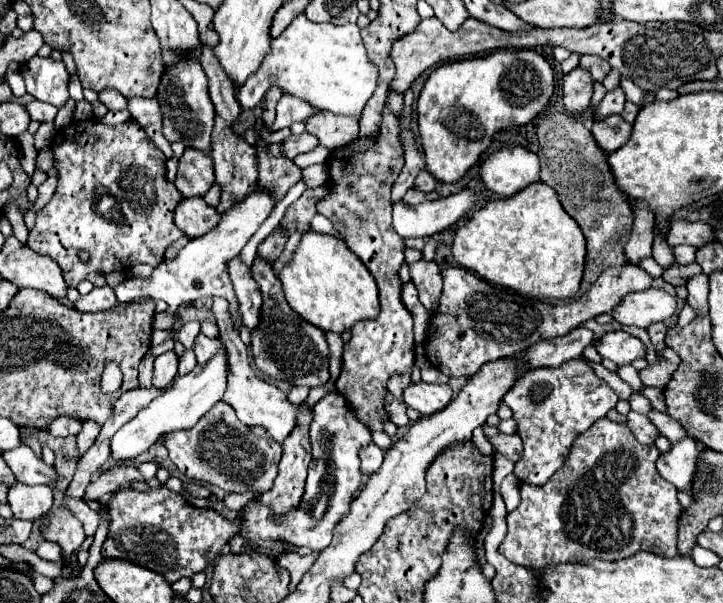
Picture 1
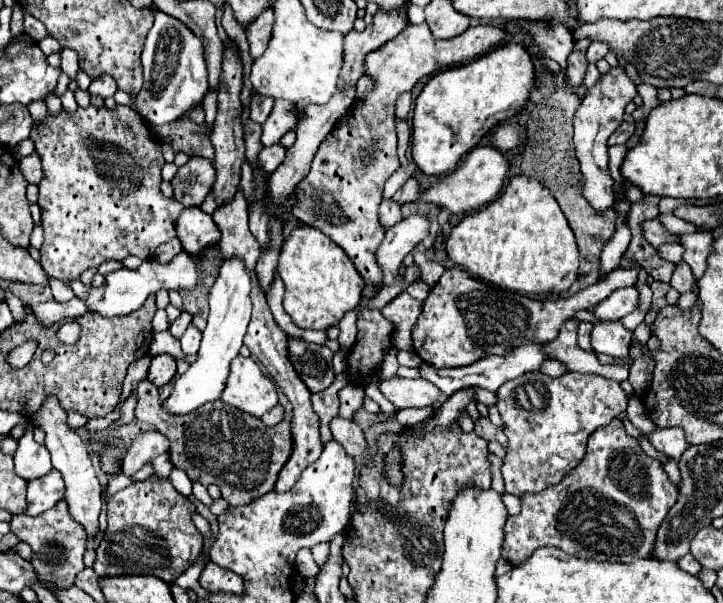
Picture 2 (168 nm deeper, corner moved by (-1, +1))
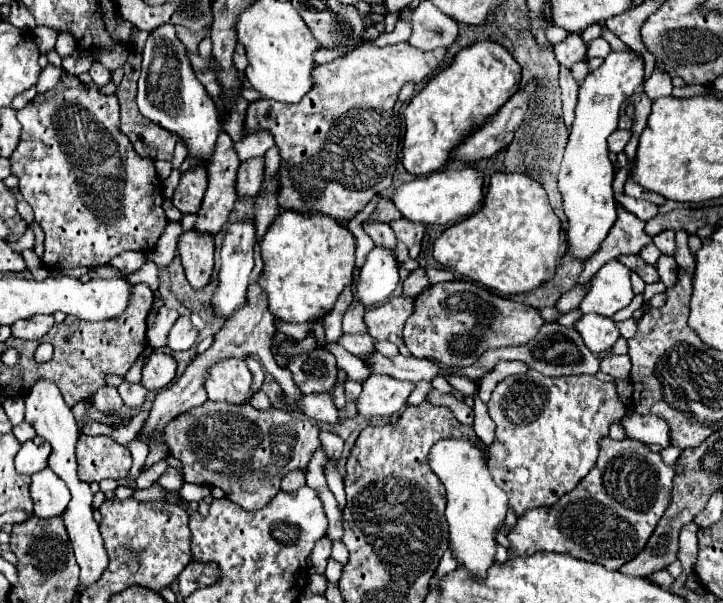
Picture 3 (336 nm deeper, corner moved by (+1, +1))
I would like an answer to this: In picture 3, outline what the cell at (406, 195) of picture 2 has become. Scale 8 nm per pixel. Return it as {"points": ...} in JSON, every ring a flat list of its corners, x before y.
{"points":[[388,197,380,199,374,213,370,215,370,221,380,221,380,223,392,223,394,219,400,219,400,211,396,211,392,207,392,203,388,203]]}

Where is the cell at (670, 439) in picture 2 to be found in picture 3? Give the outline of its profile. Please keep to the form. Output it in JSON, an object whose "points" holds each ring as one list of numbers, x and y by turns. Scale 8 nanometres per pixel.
{"points":[[630,411,620,419,620,425,624,427,628,439,640,441,644,445,658,443,662,447,668,447,668,423,664,423,664,419,656,415,640,415,636,411]]}

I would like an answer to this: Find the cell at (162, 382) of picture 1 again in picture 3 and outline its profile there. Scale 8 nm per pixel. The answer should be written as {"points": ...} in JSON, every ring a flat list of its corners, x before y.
{"points":[[154,351,142,367,142,385,148,391,160,391,172,383,176,375,176,359,164,351]]}

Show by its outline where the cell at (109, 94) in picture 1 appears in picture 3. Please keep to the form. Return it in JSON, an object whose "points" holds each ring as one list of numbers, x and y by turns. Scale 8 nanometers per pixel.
{"points":[[94,61,92,69,90,69,90,77,98,87,104,87,110,81,110,71,104,65,100,65,98,61]]}

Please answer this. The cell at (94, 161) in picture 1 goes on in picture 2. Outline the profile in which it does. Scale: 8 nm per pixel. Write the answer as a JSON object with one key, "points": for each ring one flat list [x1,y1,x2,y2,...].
{"points":[[116,105,116,109,96,109,96,107,88,107,88,109,82,109,78,107,78,111,74,115,62,111,58,117,46,117,42,123,34,125,30,137,34,139,36,143,36,151,40,153,42,157,42,169,44,169,44,179,40,181,40,197,38,197,38,205,42,209,42,227,44,227,44,245,40,249,40,263,42,267,46,269,46,273,54,279,60,279,64,283,70,283,70,281,76,281,80,279,82,271,88,269,88,267,100,267,102,263,110,261,110,259,116,259,116,261,122,261,124,257,128,255,134,255,134,257,140,257,142,261,150,261,154,259,156,255,156,249,158,245,170,241,172,237,176,237,176,229,174,229,174,223,180,215,180,211,184,209,182,203,178,203,174,197,166,197,162,191,160,191,160,183,162,183,162,165,164,165,164,157,162,157,162,149,160,149,160,143,156,139,152,139,144,119,130,107,126,105]]}

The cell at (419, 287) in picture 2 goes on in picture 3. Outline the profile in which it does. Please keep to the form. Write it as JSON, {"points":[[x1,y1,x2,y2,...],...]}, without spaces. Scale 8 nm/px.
{"points":[[416,269,412,271,406,281,404,281,404,295,408,297,416,297,420,291,424,291,426,287,430,285,428,277,426,277,426,271,424,269]]}

